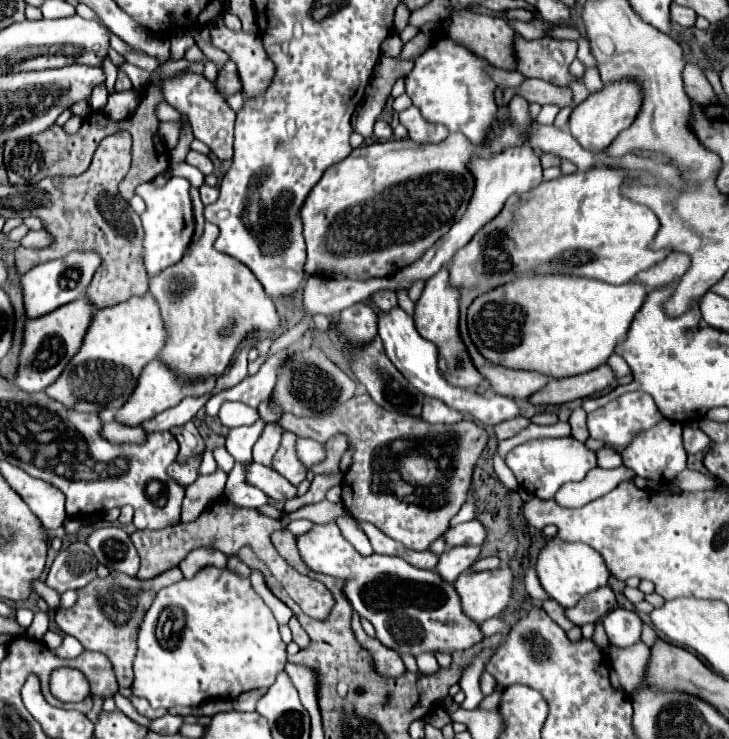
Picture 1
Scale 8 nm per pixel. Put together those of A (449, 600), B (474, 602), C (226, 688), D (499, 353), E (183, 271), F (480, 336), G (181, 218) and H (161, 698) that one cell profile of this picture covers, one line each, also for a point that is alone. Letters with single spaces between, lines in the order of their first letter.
A
B
C H
D F
E
G

